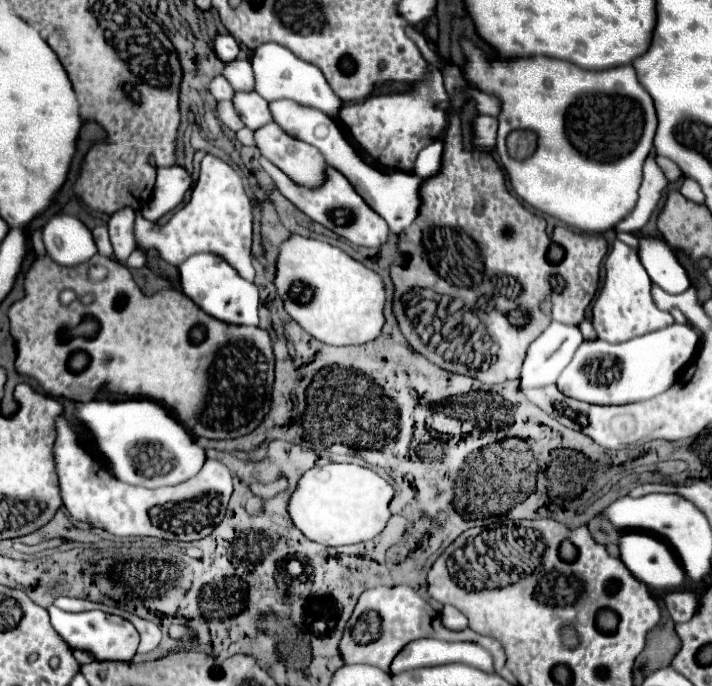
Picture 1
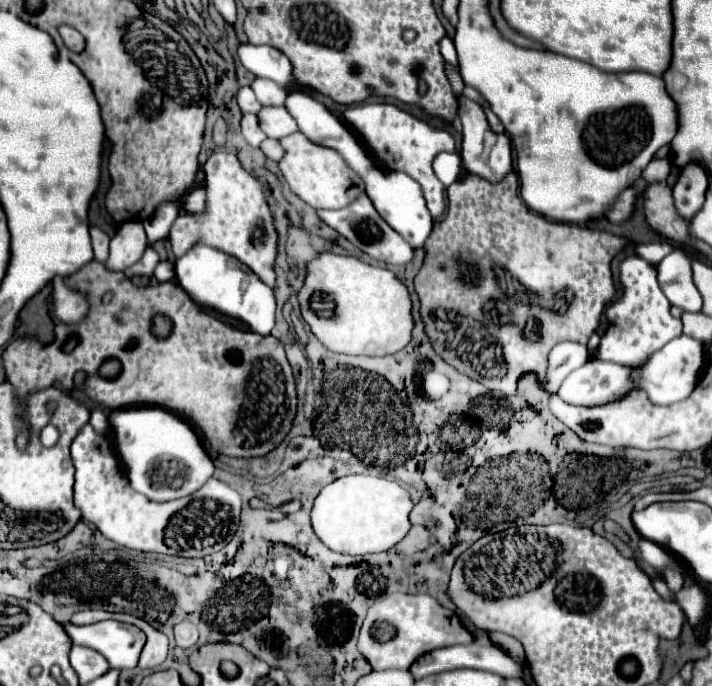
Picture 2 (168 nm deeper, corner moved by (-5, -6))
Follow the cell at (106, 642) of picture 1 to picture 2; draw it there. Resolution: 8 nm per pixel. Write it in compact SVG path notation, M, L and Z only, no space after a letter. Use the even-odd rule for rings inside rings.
M105 620L89 626L63 622L65 632L77 646L87 646L103 654L111 668L135 668L145 644L145 634L133 624Z

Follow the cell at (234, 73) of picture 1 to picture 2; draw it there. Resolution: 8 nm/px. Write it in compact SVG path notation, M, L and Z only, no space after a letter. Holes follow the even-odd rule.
M255 78L251 82L251 90L255 92L257 100L263 104L263 106L283 106L287 94L285 90L281 90L275 82L269 82L265 78Z

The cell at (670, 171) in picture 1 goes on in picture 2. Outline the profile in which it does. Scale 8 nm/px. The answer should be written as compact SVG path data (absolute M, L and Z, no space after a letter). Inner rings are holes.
M651 160L649 166L643 170L643 178L647 182L663 182L671 172L671 162L665 160Z

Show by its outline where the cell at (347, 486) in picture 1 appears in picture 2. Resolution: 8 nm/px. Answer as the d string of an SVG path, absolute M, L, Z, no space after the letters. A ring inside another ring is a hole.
M353 474L333 480L321 488L311 508L311 526L317 538L331 550L341 554L371 554L393 548L409 532L409 512L413 502L409 492L397 482Z

